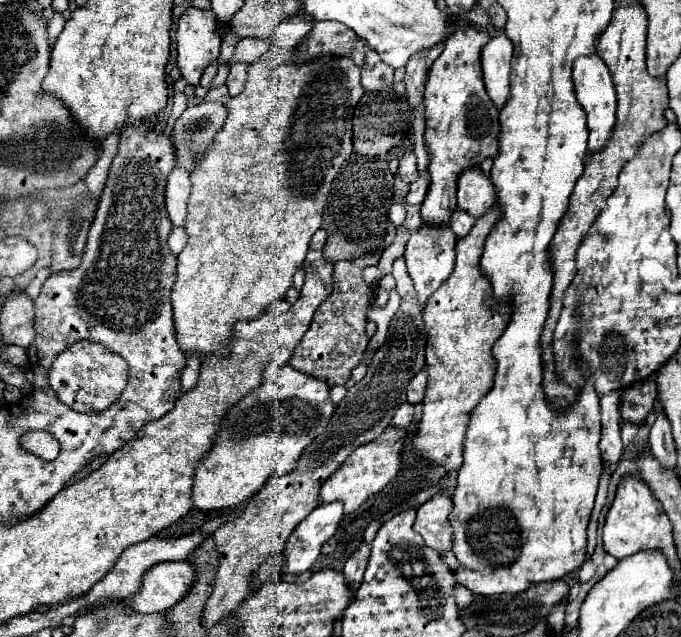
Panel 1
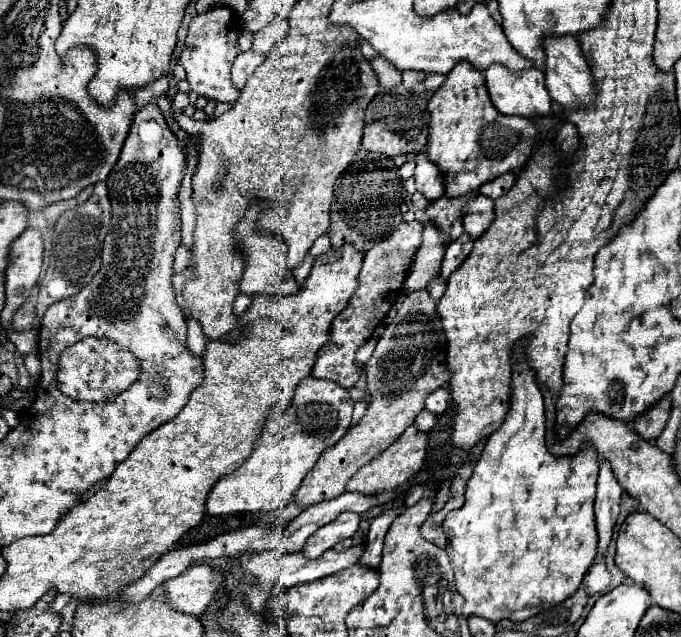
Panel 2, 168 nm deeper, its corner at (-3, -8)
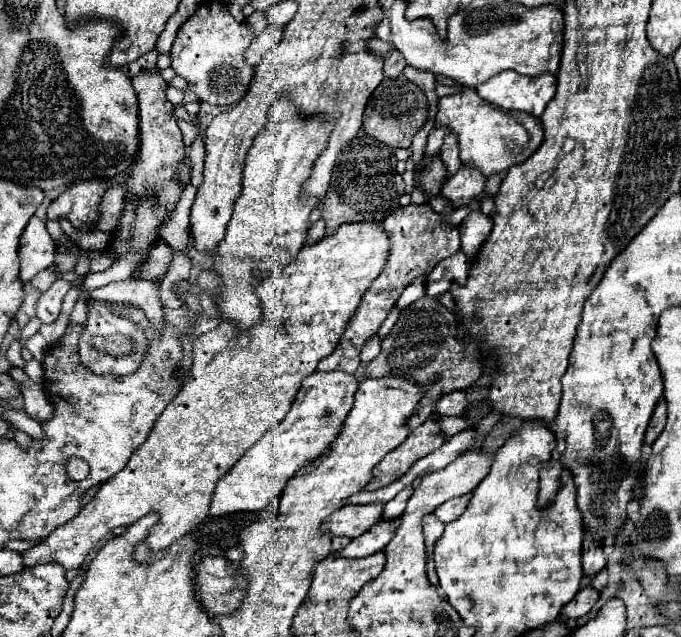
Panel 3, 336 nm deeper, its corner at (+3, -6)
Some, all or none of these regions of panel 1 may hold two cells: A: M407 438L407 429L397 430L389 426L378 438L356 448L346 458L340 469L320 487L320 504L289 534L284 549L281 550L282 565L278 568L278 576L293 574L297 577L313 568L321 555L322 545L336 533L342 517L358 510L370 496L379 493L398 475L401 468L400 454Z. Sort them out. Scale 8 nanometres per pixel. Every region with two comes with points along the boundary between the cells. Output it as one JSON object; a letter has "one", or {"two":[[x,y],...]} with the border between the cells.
{"A":{"two":[[320,503],[337,500],[345,514]]}}

